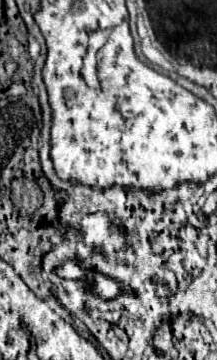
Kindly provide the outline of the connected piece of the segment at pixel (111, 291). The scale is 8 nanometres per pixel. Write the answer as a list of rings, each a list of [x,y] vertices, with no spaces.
[[[95,274],[95,292],[107,300],[119,296],[119,290],[121,290],[121,284],[111,280],[111,278],[105,278],[101,274]]]

